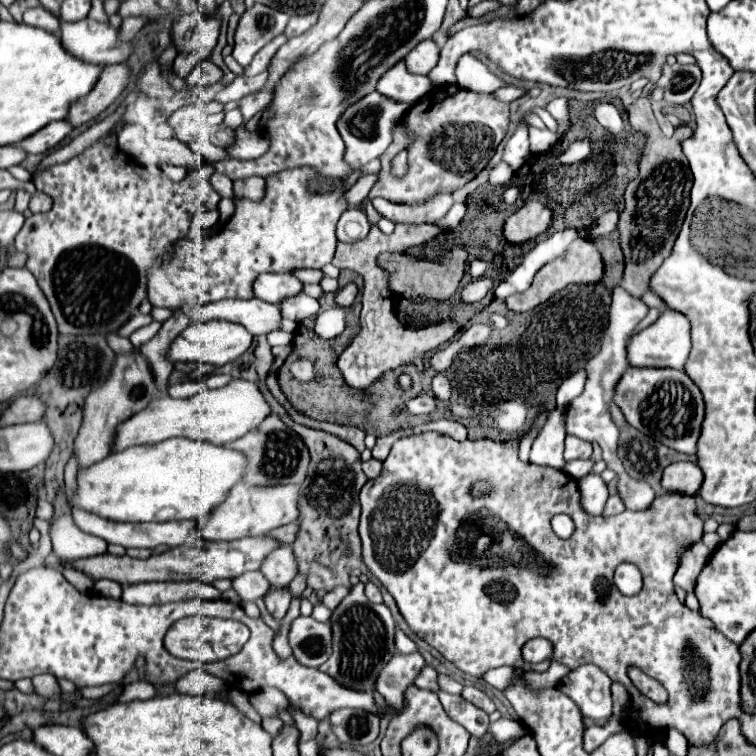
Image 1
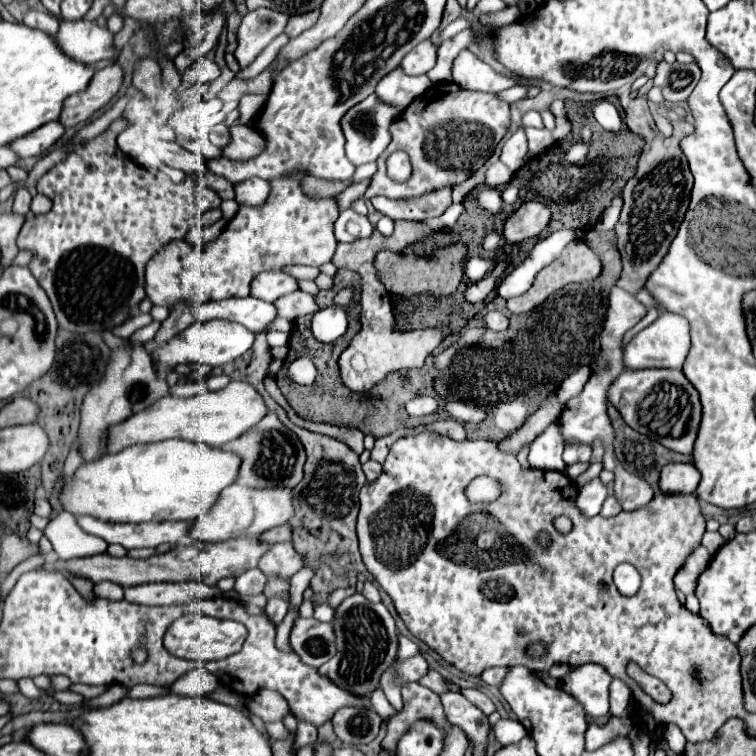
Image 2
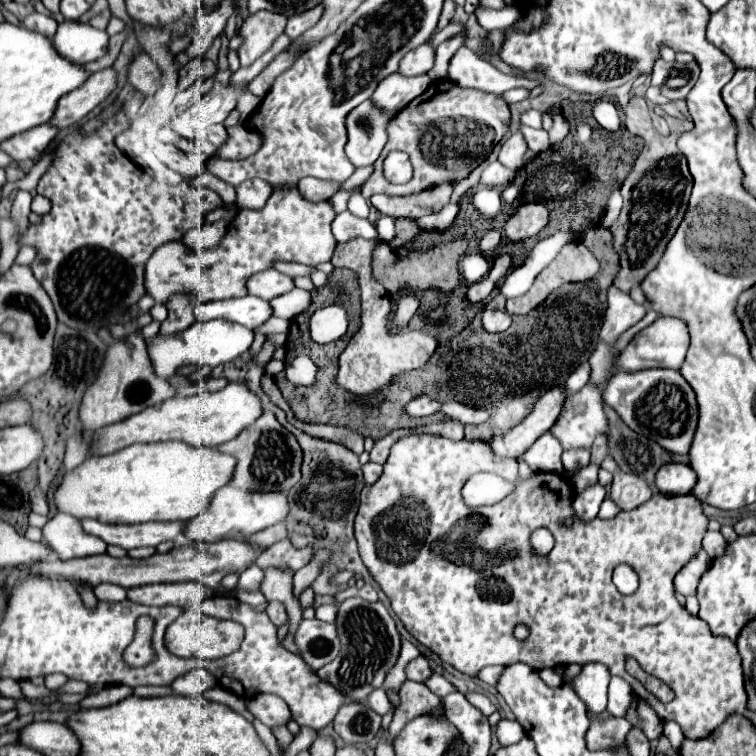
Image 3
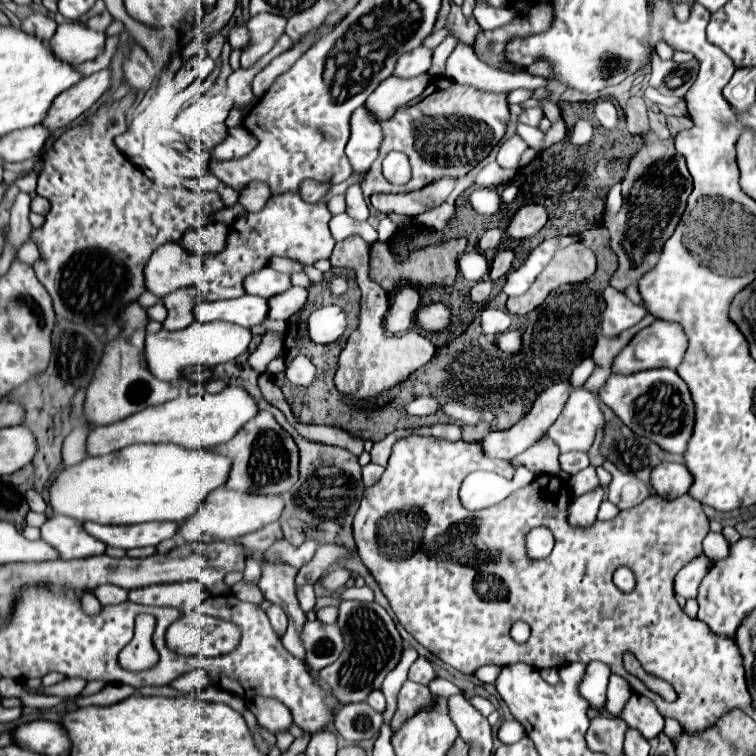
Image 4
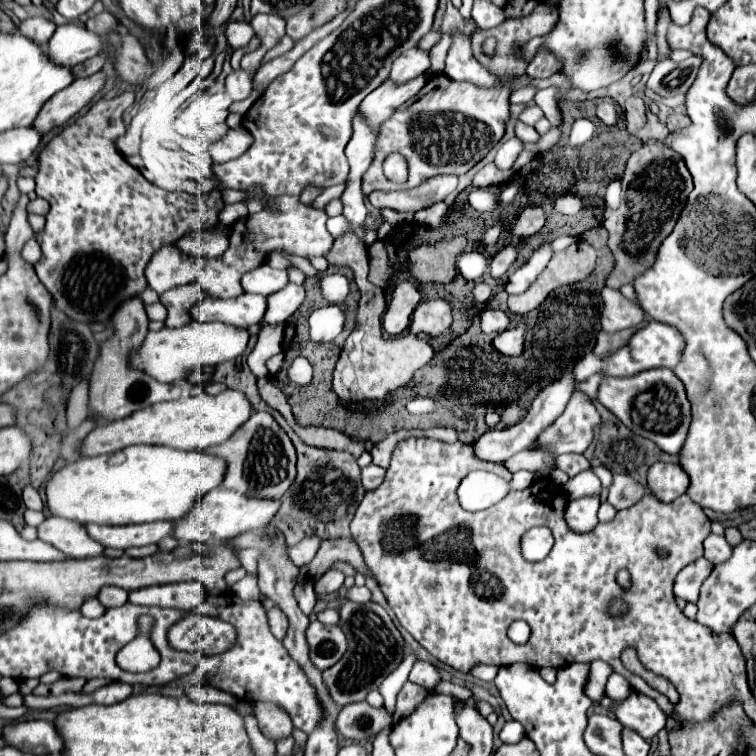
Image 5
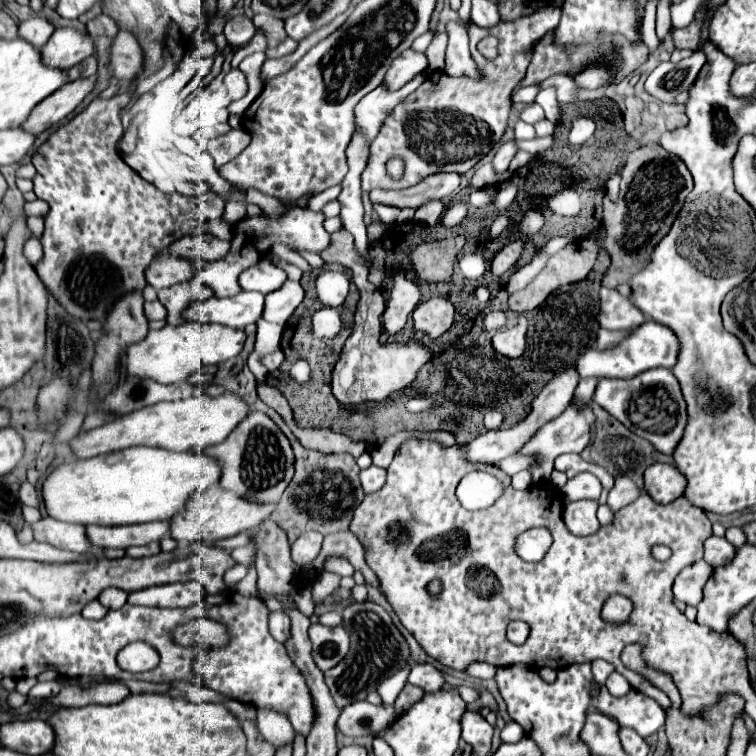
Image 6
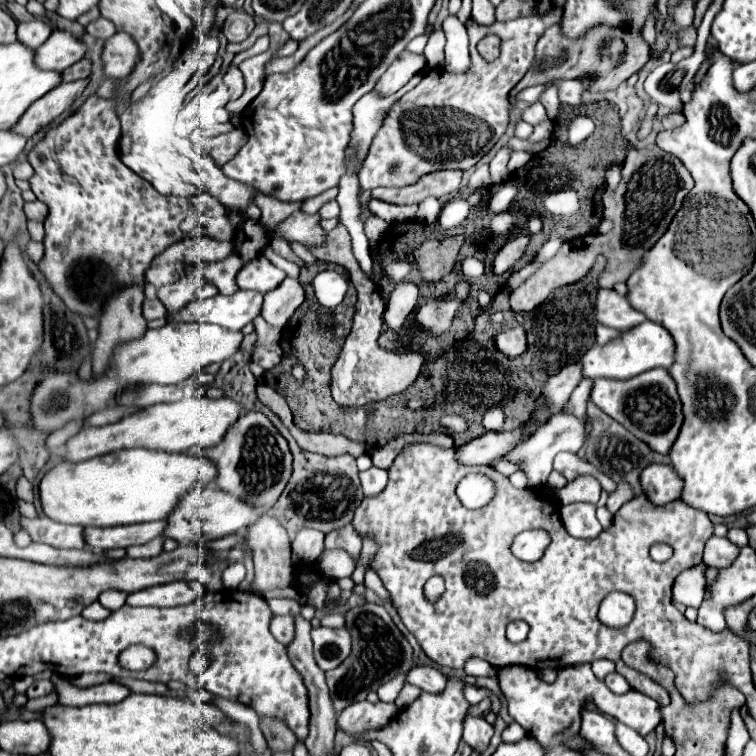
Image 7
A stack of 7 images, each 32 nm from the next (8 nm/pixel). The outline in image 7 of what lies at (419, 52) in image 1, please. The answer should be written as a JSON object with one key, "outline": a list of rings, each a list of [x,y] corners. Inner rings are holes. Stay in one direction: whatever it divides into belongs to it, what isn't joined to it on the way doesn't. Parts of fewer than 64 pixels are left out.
{"outline":[[[404,50],[390,64],[390,68],[382,74],[382,78],[376,82],[376,86],[372,88],[372,92],[376,92],[378,96],[390,96],[390,94],[398,92],[424,66],[426,66],[426,62],[424,62],[422,54],[412,54],[412,52]]]}

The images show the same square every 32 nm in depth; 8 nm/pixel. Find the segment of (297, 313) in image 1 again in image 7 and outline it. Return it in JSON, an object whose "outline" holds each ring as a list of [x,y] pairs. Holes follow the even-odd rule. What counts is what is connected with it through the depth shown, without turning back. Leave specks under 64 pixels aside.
{"outline":[[[286,276],[280,288],[274,288],[272,292],[264,294],[262,316],[270,326],[284,328],[284,324],[300,308],[302,302],[304,302],[304,288],[296,278]]]}

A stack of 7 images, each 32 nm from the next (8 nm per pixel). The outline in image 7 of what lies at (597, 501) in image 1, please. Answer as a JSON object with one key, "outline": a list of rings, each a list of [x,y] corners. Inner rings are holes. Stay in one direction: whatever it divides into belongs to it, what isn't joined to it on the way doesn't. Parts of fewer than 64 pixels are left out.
{"outline":[[[570,504],[562,506],[558,512],[566,532],[574,538],[596,538],[602,532],[600,522],[596,520],[596,506],[594,504]]]}

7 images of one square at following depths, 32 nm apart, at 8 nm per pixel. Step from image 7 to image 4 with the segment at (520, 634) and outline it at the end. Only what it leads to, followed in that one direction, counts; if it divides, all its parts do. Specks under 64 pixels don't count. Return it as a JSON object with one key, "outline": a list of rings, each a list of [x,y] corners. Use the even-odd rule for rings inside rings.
{"outline":[[[518,622],[516,626],[510,628],[510,636],[516,640],[516,642],[526,642],[528,636],[530,636],[530,626],[526,622]]]}

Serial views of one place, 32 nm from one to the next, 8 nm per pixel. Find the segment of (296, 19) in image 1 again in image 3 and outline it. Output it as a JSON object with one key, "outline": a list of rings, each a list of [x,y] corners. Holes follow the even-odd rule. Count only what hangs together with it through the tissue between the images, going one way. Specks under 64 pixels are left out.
{"outline":[[[318,4],[316,8],[308,10],[308,12],[302,12],[302,14],[296,14],[292,18],[288,18],[288,26],[286,26],[286,34],[296,40],[296,36],[302,36],[304,30],[312,28],[316,24],[316,20],[320,20],[320,16],[324,14],[324,4]]]}

